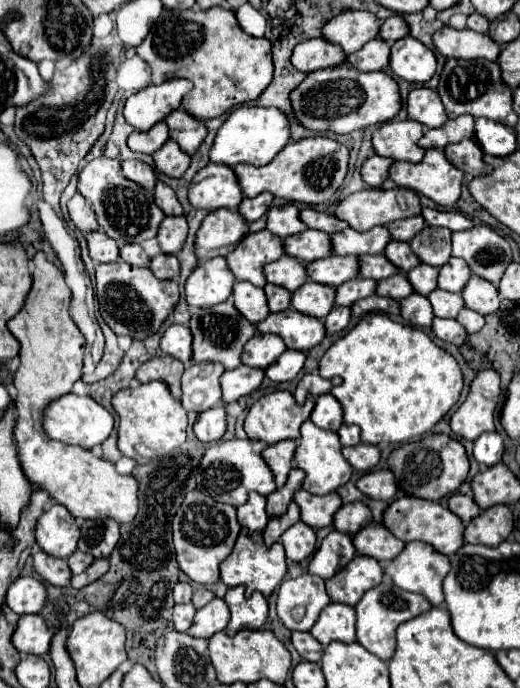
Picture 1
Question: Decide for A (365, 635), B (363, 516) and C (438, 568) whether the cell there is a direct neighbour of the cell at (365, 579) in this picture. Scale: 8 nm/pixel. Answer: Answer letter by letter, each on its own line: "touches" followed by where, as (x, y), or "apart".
A: touches (369, 589)
B: apart
C: touches (383, 570)

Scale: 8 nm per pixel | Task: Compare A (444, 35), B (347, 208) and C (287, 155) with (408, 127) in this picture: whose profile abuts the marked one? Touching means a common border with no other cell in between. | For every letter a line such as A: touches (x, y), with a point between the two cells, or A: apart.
A: apart
B: apart
C: apart

